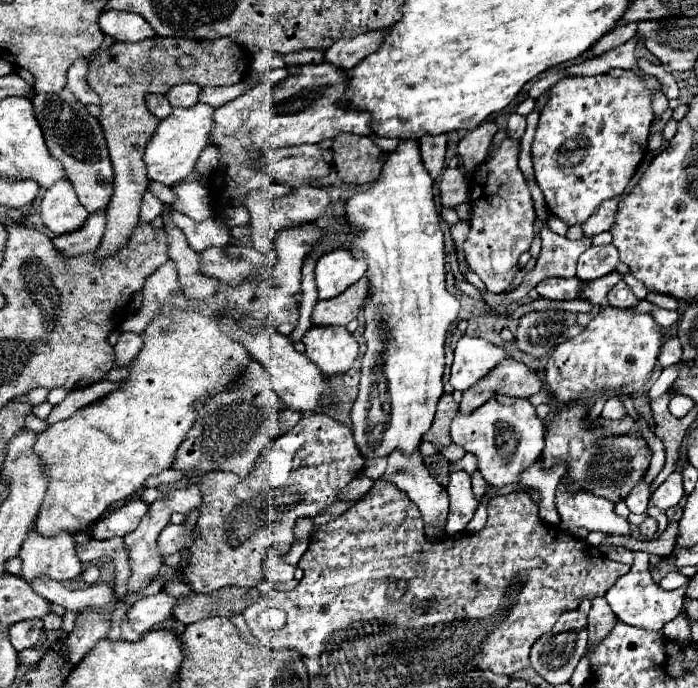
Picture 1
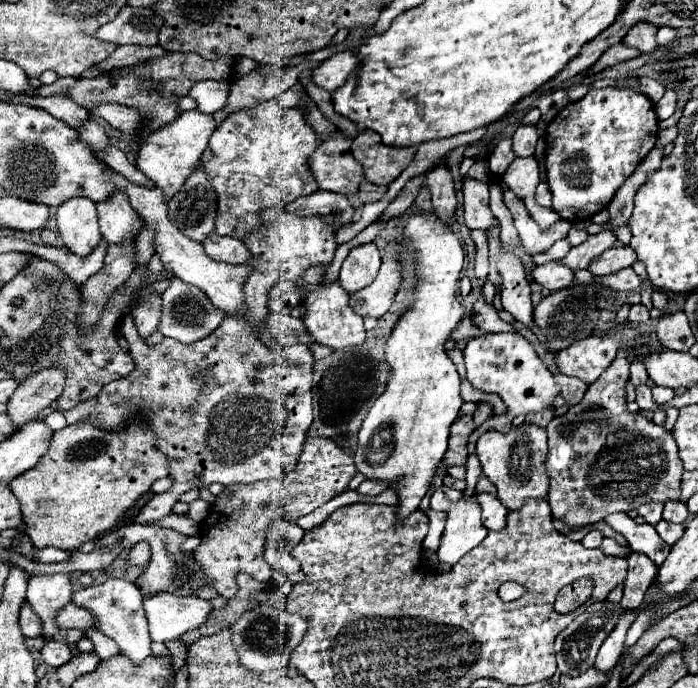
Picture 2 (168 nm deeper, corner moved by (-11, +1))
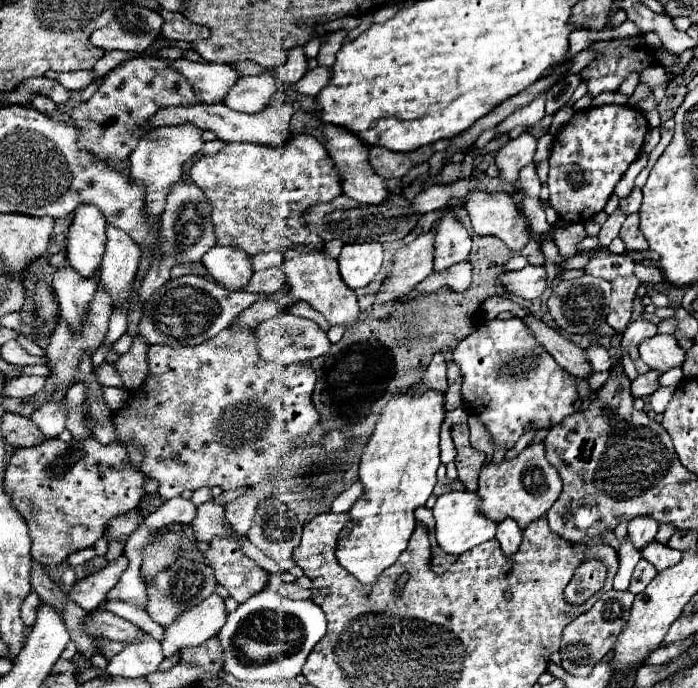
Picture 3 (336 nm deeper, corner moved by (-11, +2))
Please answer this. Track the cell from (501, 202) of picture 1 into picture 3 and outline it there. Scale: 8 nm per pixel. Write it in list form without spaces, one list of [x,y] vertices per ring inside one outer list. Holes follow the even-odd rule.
[[[527,316],[523,318],[525,324],[529,324],[529,328],[533,330],[535,338],[551,352],[551,356],[575,378],[583,378],[589,380],[589,376],[593,374],[591,364],[585,356],[585,350],[575,346],[573,342],[569,342],[567,338],[563,338],[561,334],[557,334],[555,330],[551,330],[543,320],[535,318],[535,316]]]

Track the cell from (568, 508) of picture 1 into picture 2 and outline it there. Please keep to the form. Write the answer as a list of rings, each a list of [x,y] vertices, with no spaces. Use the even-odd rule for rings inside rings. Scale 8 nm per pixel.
[[[613,513],[605,517],[605,523],[611,525],[617,533],[621,533],[629,541],[633,551],[645,553],[647,557],[651,557],[655,565],[661,565],[667,559],[667,553],[671,547],[659,539],[653,525],[637,523],[627,513]]]

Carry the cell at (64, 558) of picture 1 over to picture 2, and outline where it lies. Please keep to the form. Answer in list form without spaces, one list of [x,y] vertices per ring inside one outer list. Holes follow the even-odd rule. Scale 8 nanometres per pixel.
[[[71,573],[55,575],[31,575],[27,587],[27,601],[45,623],[45,639],[51,639],[59,627],[55,625],[55,609],[61,609],[71,601]]]

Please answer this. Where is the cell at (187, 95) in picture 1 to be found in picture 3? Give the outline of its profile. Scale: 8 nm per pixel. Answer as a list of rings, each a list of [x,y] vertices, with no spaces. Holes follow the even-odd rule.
[[[175,60],[171,64],[175,64],[175,68],[179,68],[179,72],[191,80],[191,86],[203,104],[223,102],[231,86],[241,78],[233,64],[209,64],[191,60]]]

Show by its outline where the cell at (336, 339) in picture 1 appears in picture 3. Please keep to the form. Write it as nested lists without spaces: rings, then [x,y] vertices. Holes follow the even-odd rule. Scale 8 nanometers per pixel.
[[[303,248],[289,250],[289,252],[285,252],[283,270],[287,272],[287,292],[291,292],[291,296],[295,296],[295,298],[311,304],[315,310],[319,310],[331,326],[335,326],[335,324],[353,326],[357,322],[357,318],[361,314],[357,296],[351,288],[347,288],[347,284],[343,284],[339,270],[337,270],[337,262],[327,258],[325,252],[303,252]]]

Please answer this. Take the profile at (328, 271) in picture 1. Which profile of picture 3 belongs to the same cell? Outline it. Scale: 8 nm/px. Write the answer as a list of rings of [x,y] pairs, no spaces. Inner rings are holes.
[[[361,242],[343,246],[337,264],[343,282],[357,290],[369,286],[383,262],[383,246],[379,242]]]

